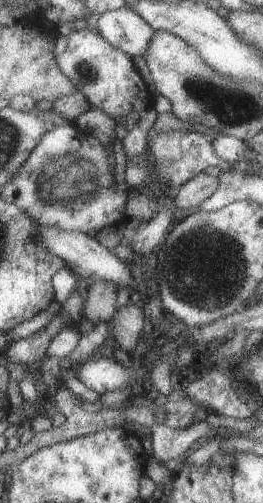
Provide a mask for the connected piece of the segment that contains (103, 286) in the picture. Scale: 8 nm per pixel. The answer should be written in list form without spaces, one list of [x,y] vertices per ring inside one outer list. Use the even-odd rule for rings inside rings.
[[[114,281],[94,282],[90,291],[84,294],[84,316],[94,323],[112,320],[120,307],[120,288]]]

